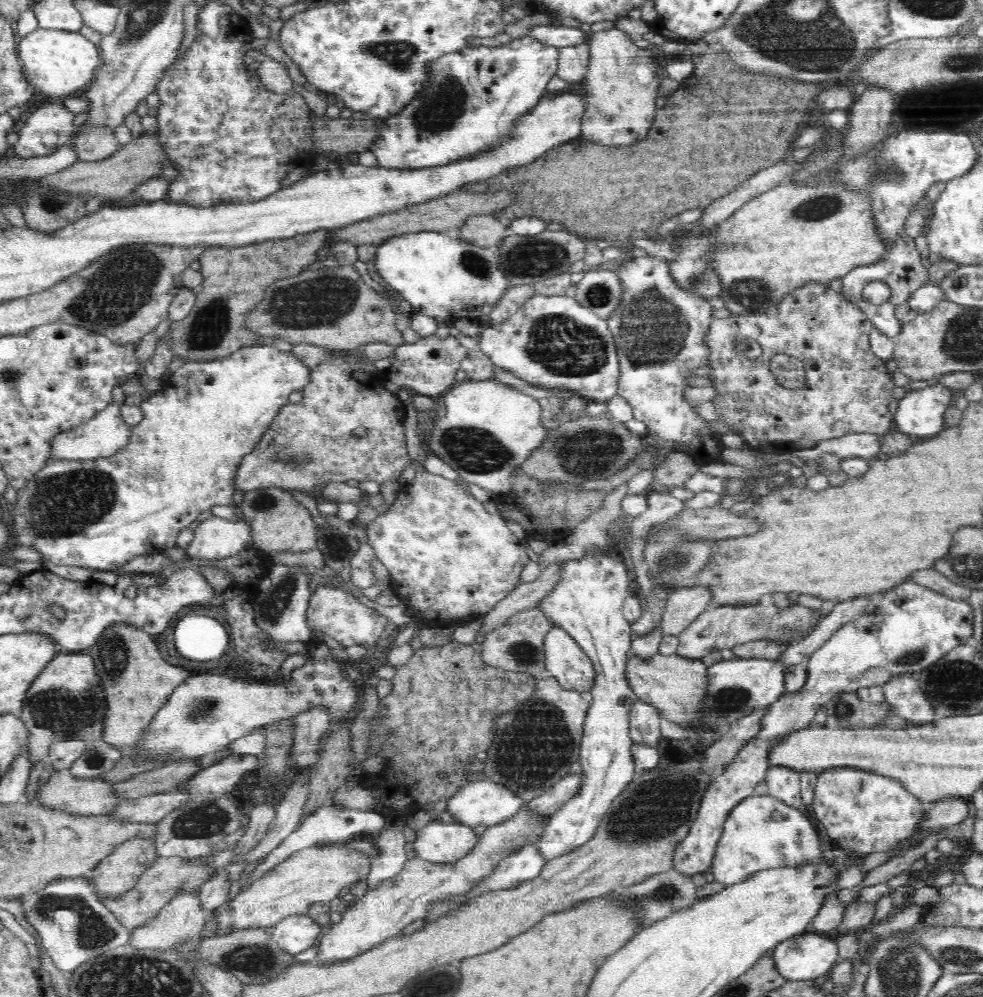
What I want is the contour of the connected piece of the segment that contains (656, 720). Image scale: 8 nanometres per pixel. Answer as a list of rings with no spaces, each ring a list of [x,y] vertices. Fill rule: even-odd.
[[[638,699],[629,714],[629,733],[632,742],[656,747],[660,742],[660,722],[663,718],[652,703]]]

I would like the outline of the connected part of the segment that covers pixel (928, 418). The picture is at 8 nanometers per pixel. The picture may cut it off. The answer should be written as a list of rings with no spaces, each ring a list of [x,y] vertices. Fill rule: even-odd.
[[[940,383],[923,389],[910,390],[904,398],[899,400],[898,411],[893,416],[896,428],[900,433],[908,435],[908,437],[934,437],[942,433],[946,427],[943,423],[946,410],[954,405],[954,400],[958,393],[955,390],[946,388]]]

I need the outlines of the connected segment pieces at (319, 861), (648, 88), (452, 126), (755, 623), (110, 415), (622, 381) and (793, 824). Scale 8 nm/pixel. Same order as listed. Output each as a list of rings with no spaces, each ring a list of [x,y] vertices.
[[[333,843],[319,844],[305,848],[289,856],[284,862],[270,869],[254,884],[241,890],[230,902],[210,913],[216,921],[216,937],[228,932],[260,927],[266,929],[276,926],[284,918],[308,913],[316,902],[331,902],[345,894],[348,887],[358,879],[368,878],[371,859],[364,853],[348,847],[334,847]]]
[[[613,27],[609,30],[591,32],[586,40],[590,48],[589,68],[583,81],[586,110],[581,124],[580,136],[592,142],[600,142],[606,146],[630,146],[646,136],[656,114],[656,98],[661,89],[656,76],[658,66],[650,48],[638,48],[630,35]]]
[[[526,35],[502,46],[468,47],[432,60],[428,80],[419,93],[398,114],[375,119],[377,135],[368,149],[376,156],[377,166],[391,169],[444,166],[494,148],[500,140],[510,136],[516,120],[528,114],[543,98],[548,82],[556,74],[559,54],[560,49]]]
[[[760,602],[753,605],[713,606],[700,614],[679,634],[676,655],[698,660],[710,652],[723,648],[731,649],[752,640],[767,640],[790,645],[806,638],[816,628],[821,618],[818,612],[798,604],[779,607],[763,605]]]
[[[116,384],[114,392],[112,392],[112,402],[107,408],[104,408],[96,417],[84,425],[76,426],[71,430],[58,434],[52,442],[51,458],[57,460],[76,460],[86,461],[98,458],[112,457],[118,451],[122,451],[124,446],[130,443],[133,428],[126,422],[123,422],[121,416],[122,406],[125,405],[126,395],[119,384]]]
[[[650,255],[631,257],[614,271],[622,285],[621,304],[606,321],[613,334],[619,358],[617,396],[627,400],[634,410],[634,420],[646,424],[648,432],[654,432],[660,441],[680,443],[683,446],[680,451],[688,453],[699,466],[722,463],[721,452],[725,448],[722,435],[715,434],[715,424],[710,429],[710,422],[699,417],[696,411],[698,404],[690,405],[684,397],[684,388],[687,386],[685,378],[691,376],[689,370],[706,366],[708,362],[709,350],[704,339],[714,320],[713,306],[706,298],[678,286],[670,273],[668,261],[664,259]]]
[[[748,796],[732,808],[724,822],[711,870],[717,882],[730,886],[761,870],[817,863],[824,858],[831,856],[820,850],[820,838],[810,818],[773,796]]]

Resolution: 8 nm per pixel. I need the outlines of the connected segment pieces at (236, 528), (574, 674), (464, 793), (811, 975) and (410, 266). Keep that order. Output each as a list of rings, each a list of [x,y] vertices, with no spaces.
[[[212,515],[195,529],[195,538],[185,547],[194,560],[220,560],[234,556],[252,541],[252,529],[245,521],[228,521]]]
[[[553,625],[544,636],[546,670],[562,688],[576,692],[591,692],[596,671],[590,657],[581,646],[559,626]]]
[[[474,777],[452,795],[447,802],[446,811],[455,818],[456,822],[474,828],[479,824],[487,827],[500,824],[514,816],[523,806],[525,806],[523,800],[505,786],[481,777]]]
[[[808,930],[777,945],[771,952],[777,973],[787,981],[811,980],[830,973],[839,961],[838,944]]]
[[[416,231],[389,238],[379,244],[374,266],[382,280],[399,292],[404,300],[410,302],[414,313],[422,313],[440,321],[447,316],[477,321],[478,317],[490,314],[494,304],[510,288],[507,276],[504,276],[503,270],[497,266],[497,252],[498,247],[480,248],[471,242],[458,240],[450,232]]]

